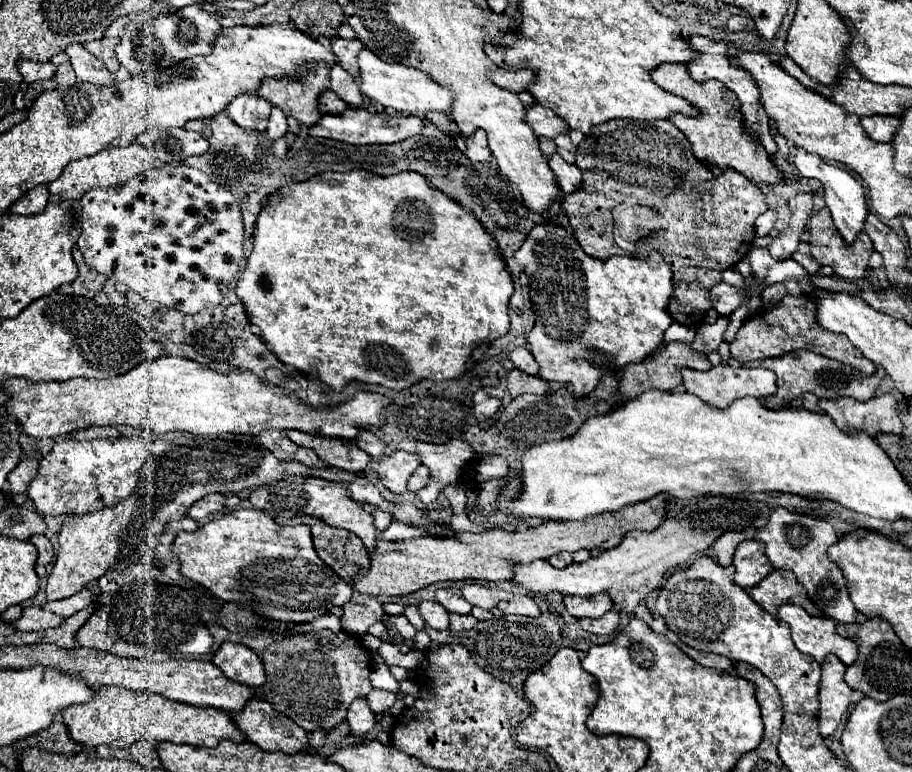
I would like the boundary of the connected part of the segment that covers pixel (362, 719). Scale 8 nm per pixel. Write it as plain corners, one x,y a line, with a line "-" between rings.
358,698
350,704
346,722
350,724
350,732
360,738
364,738
376,726
376,714
368,708
366,698

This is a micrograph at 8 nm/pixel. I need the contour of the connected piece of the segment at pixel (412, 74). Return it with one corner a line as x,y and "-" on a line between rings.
362,48
358,54
358,64
360,64
360,80
362,86
360,90
374,102
382,104
382,106
390,106
396,112
402,114
416,114
416,116
424,116
428,110
436,110
436,112
446,112
450,114
450,106
452,106
452,96
450,92
436,84
432,78
426,76
426,72
404,66
404,64
396,64
396,62
384,62
380,60
372,50

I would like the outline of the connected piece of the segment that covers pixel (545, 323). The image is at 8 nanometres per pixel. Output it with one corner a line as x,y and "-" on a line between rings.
544,220
528,232
524,244
514,254
514,262
530,278
530,300
536,324
528,334
528,348
540,366
538,376
542,380
570,382
576,396
590,394
606,372
618,372
630,362
642,362
662,342
664,330
672,324
668,314
668,300
674,292
672,270
660,252
652,252
646,260
630,256
594,260
564,226

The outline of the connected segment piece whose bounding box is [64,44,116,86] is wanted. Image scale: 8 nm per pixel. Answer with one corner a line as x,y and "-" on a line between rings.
70,44
64,52
68,54
80,82
92,82
92,84
108,86
116,80
116,76
110,74
106,70
106,66
96,56
92,56
82,44

